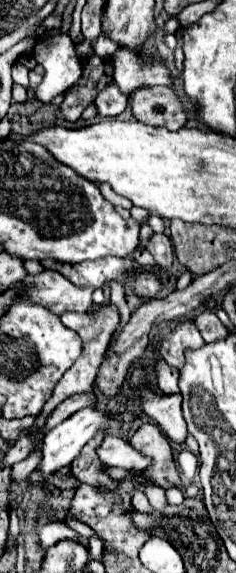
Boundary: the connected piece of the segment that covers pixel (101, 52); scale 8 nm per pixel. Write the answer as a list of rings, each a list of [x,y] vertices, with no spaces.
[[[99,36],[95,42],[93,42],[93,50],[95,50],[95,54],[99,56],[99,58],[111,58],[117,50],[119,50],[119,46],[111,40],[111,38],[107,38],[107,36]]]

